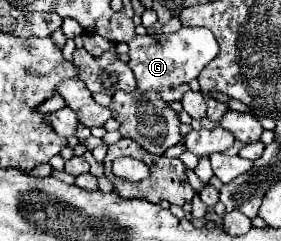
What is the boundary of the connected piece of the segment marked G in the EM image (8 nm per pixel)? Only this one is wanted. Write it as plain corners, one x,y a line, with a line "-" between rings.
182,27
176,33
164,35
136,35
130,43
130,69
136,75
140,91
162,91
182,83
190,83
200,75
200,71
218,55
218,41
204,27

